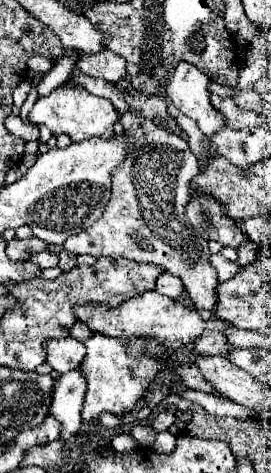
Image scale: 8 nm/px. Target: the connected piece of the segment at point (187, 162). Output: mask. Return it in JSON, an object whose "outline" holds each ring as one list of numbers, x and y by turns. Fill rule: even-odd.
{"outline":[[132,112,120,118,128,136,128,156,112,174,112,196,100,220,64,242,72,254,92,254,94,258,126,258,132,262,158,264,178,276,198,310,214,312,216,270,210,266,208,242,188,224,184,206,190,200,190,186,200,174,200,162,188,142,170,132,160,132,150,120]]}

